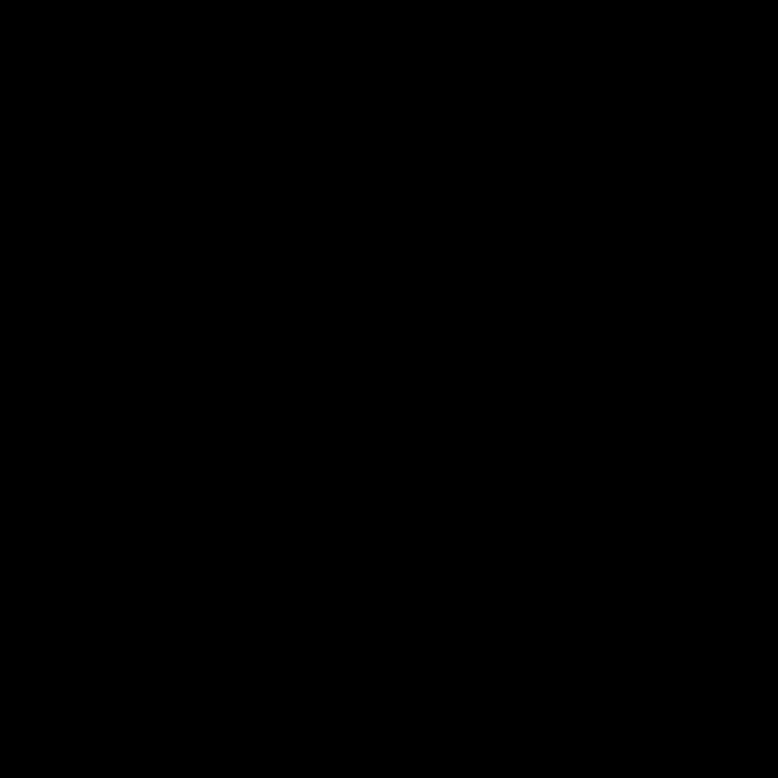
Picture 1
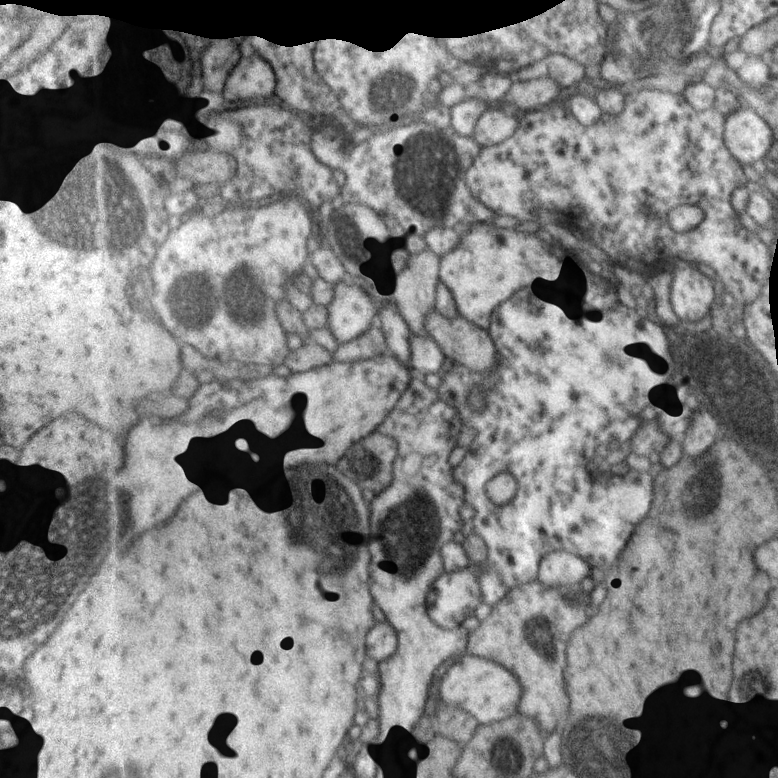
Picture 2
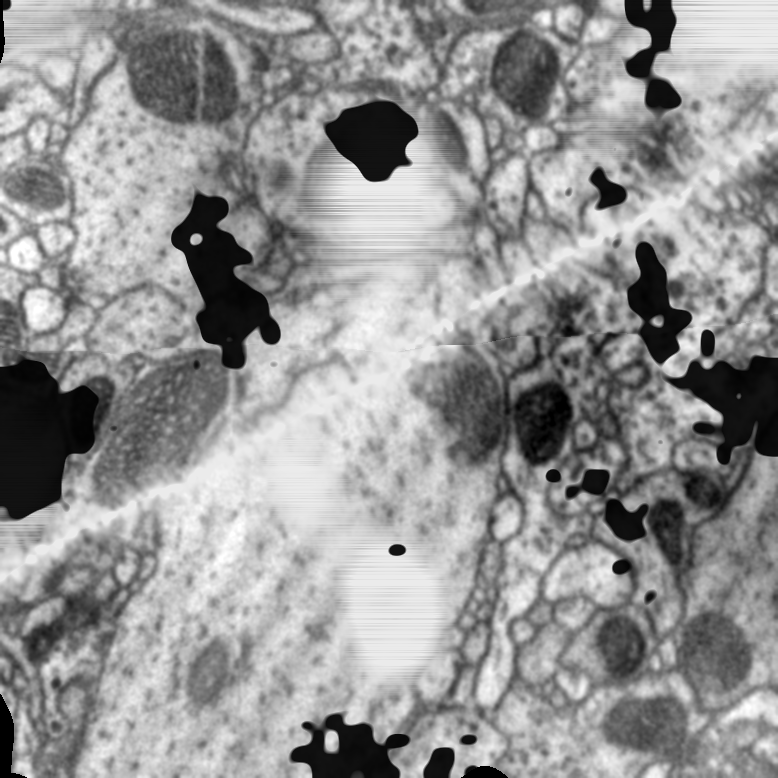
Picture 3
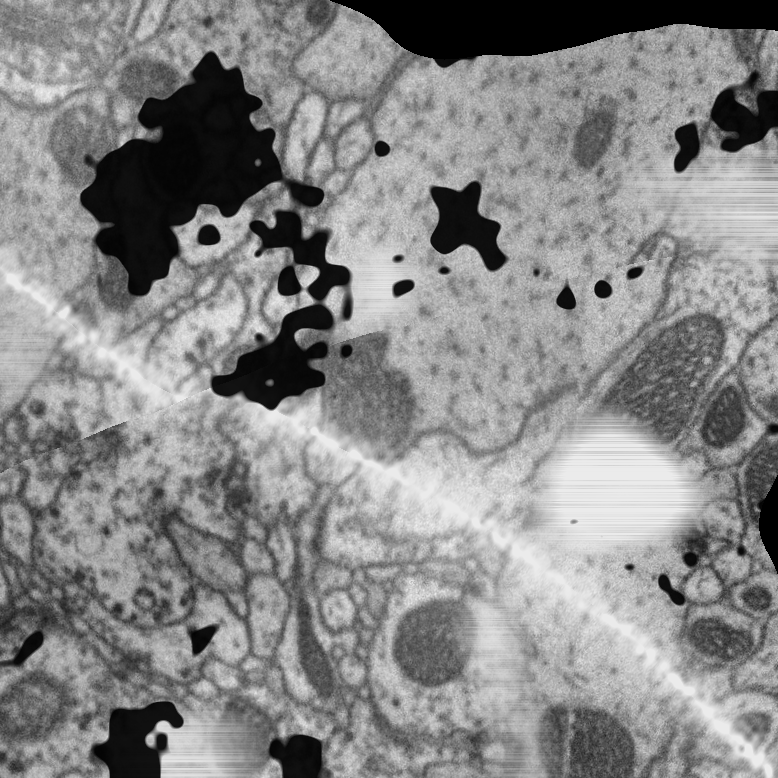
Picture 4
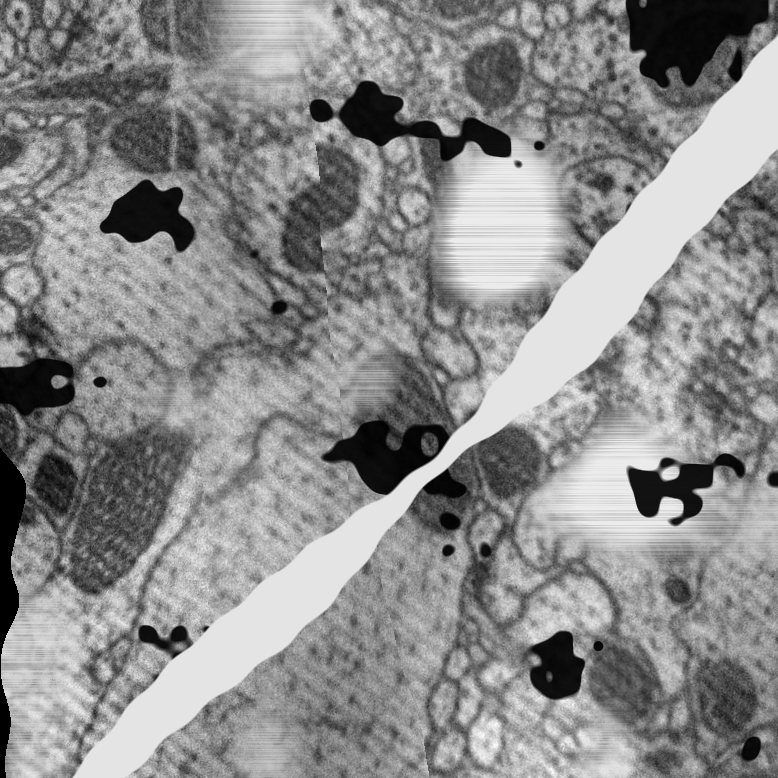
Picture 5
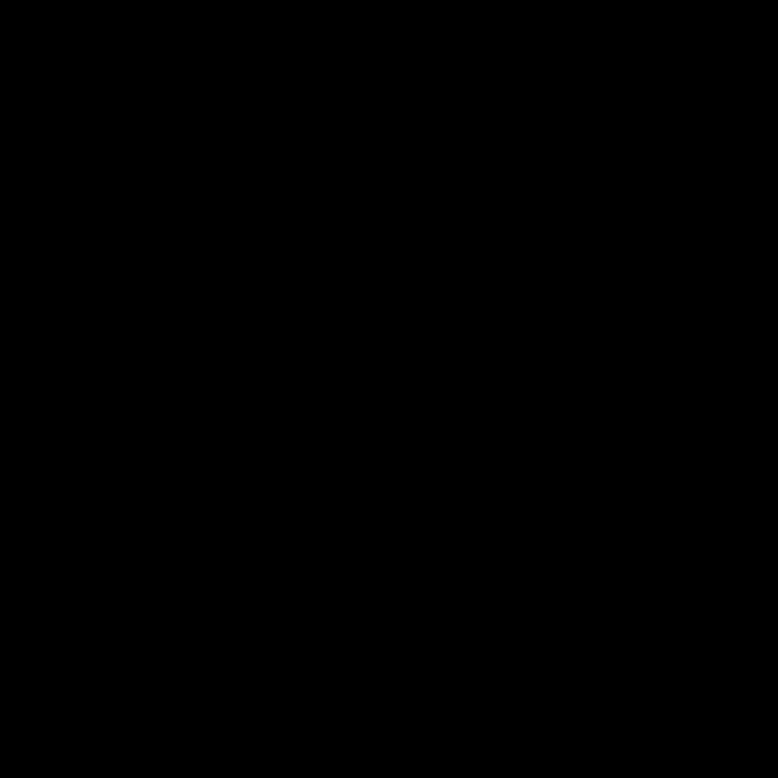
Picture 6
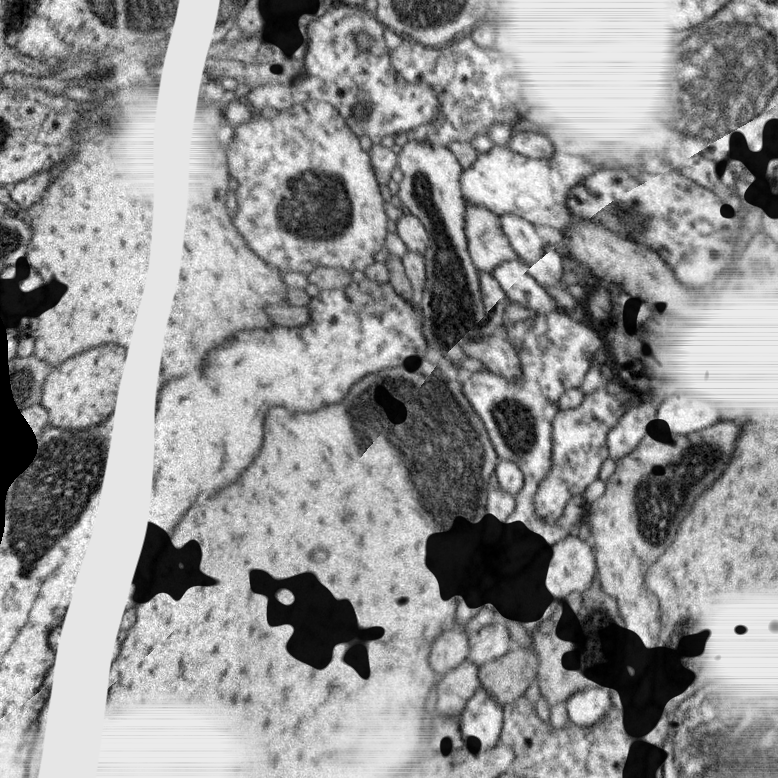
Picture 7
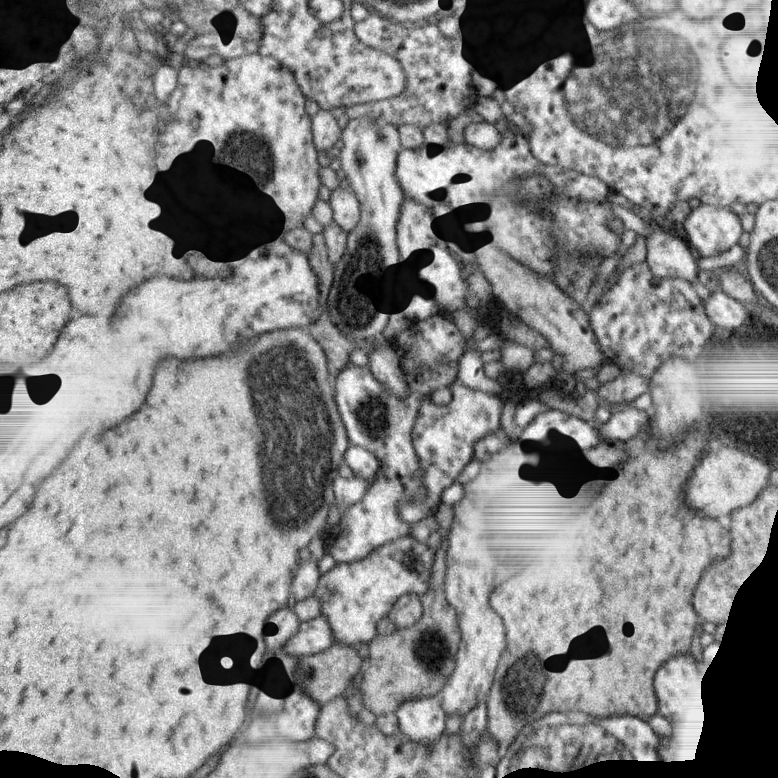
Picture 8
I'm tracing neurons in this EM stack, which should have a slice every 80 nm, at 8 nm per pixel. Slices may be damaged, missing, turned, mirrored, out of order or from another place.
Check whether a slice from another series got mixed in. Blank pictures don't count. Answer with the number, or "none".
none

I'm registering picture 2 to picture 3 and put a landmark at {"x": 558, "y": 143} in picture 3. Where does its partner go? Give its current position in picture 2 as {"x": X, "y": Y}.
{"x": 462, "y": 246}

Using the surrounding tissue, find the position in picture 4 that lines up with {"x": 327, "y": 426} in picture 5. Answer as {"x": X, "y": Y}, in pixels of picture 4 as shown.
{"x": 447, "y": 436}

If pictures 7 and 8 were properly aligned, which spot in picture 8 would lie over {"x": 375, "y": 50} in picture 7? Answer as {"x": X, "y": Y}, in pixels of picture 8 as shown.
{"x": 337, "y": 17}

